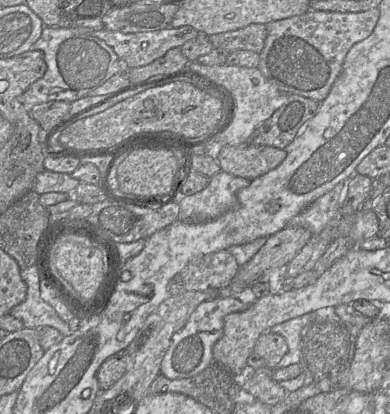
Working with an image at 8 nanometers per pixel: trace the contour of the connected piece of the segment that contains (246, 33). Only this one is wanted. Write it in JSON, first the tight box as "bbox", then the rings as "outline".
{"bbox":[210,24,267,53],"outline":[[[253,24],[248,27],[210,36],[216,49],[228,51],[254,51],[261,53],[267,38],[267,25]]]}

